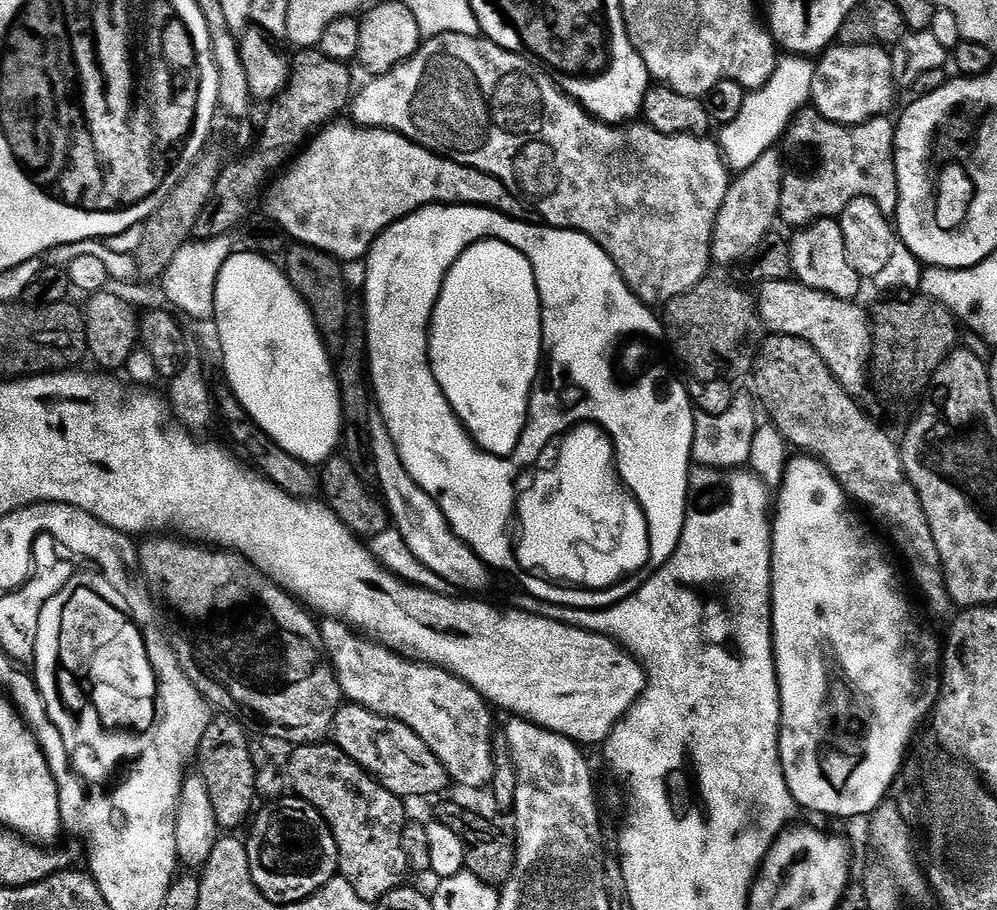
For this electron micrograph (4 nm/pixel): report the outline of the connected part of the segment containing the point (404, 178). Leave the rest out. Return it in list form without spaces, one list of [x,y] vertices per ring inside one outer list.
[[[352,122],[326,124],[311,137],[307,147],[295,157],[294,163],[280,178],[276,185],[272,184],[267,189],[263,197],[265,214],[286,235],[293,236],[291,239],[295,243],[327,252],[340,262],[363,261],[372,249],[372,243],[389,226],[431,204],[469,204],[472,208],[493,208],[513,220],[522,220],[526,216],[524,201],[503,179],[491,177],[483,170],[460,164],[455,158],[423,148],[398,132],[386,128],[363,128]]]

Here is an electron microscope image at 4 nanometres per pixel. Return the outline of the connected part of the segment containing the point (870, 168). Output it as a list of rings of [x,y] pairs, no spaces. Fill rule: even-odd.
[[[808,106],[796,113],[800,118],[800,128],[796,132],[804,132],[804,136],[836,136],[836,144],[828,148],[828,156],[824,156],[824,168],[820,168],[820,180],[812,184],[816,188],[816,196],[808,192],[804,200],[800,200],[800,212],[797,211],[797,199],[789,195],[783,205],[782,212],[792,224],[807,226],[817,220],[839,217],[840,211],[850,202],[865,198],[874,201],[885,214],[895,213],[898,202],[898,178],[894,166],[894,138],[896,126],[891,119],[868,120],[865,124],[835,124]],[[828,188],[828,196],[820,196]]]

